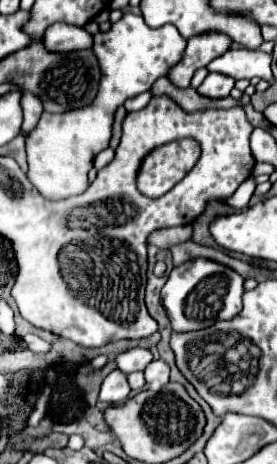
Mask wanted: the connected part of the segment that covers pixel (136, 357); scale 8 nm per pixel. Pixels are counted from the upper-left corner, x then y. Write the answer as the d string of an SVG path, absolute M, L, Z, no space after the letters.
M130 348L130 350L116 356L116 364L124 374L144 370L150 360L152 360L152 354L146 348Z

